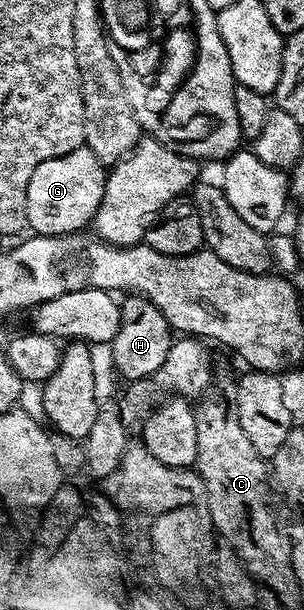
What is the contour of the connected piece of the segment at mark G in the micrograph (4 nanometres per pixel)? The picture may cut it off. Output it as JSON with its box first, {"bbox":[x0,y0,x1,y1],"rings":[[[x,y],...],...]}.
{"bbox":[26,147,107,237],"rings":[[[85,147],[40,163],[32,171],[32,179],[28,179],[26,225],[34,228],[31,230],[40,237],[59,237],[85,230],[85,225],[87,228],[94,220],[100,199],[104,199],[107,172],[107,166]]]}

